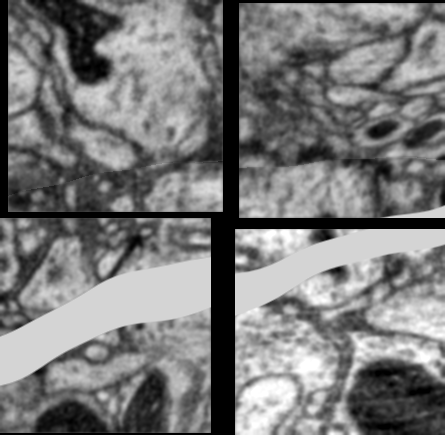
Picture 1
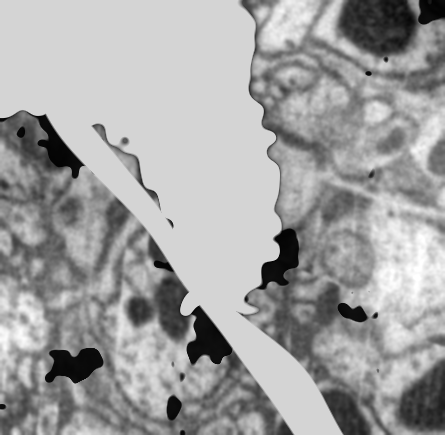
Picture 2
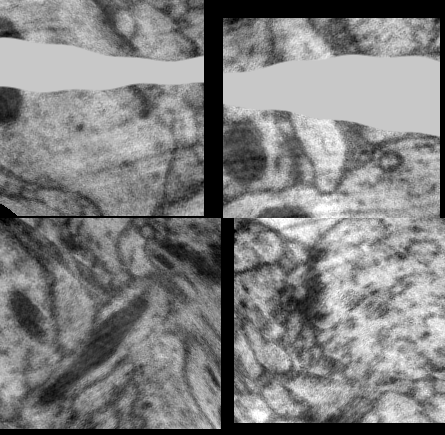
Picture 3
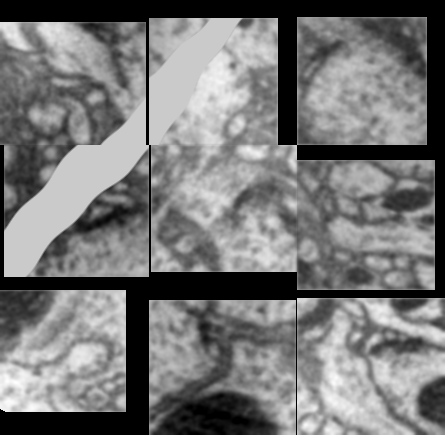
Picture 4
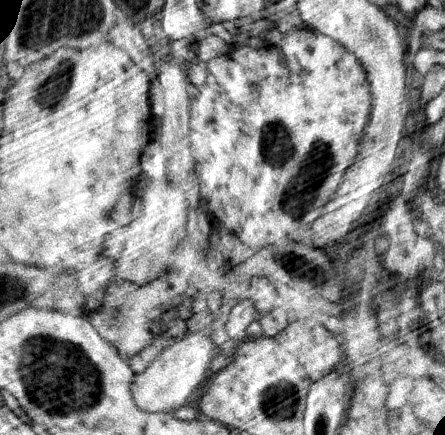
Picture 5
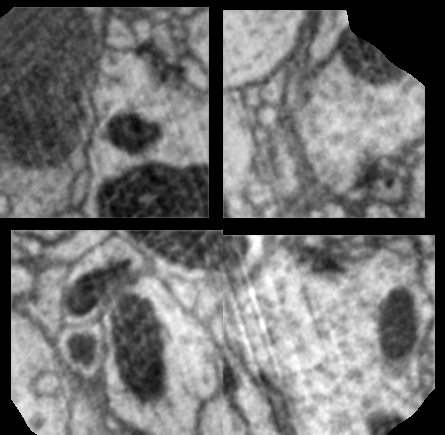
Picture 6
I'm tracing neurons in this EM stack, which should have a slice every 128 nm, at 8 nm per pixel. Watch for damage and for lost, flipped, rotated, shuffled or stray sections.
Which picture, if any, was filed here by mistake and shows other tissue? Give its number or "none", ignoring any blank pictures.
6

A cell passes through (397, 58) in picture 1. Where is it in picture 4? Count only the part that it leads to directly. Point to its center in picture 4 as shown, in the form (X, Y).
(357, 181)

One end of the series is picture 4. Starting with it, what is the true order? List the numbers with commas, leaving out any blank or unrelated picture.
4, 1, 2, 5, 3

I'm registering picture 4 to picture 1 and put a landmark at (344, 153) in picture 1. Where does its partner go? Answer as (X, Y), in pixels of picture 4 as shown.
(336, 280)

